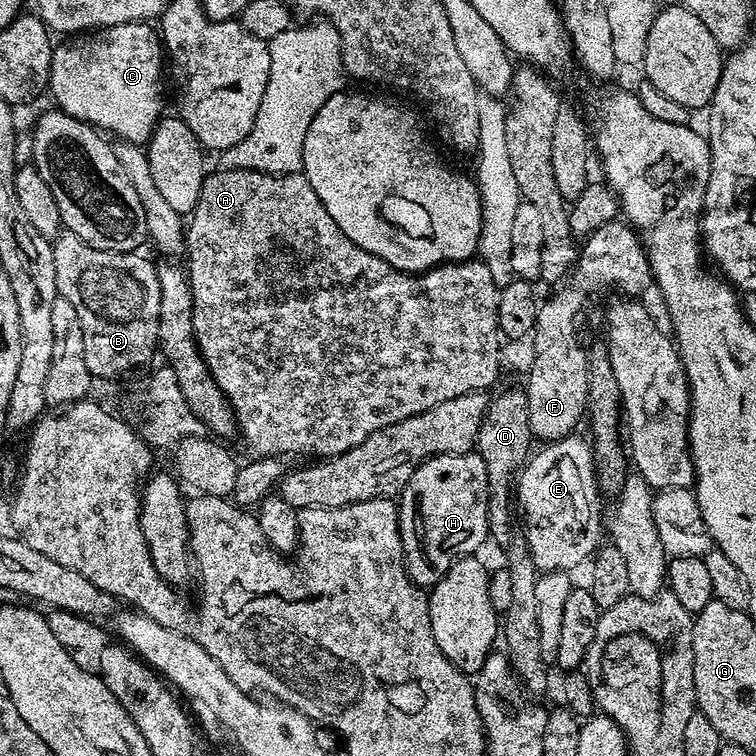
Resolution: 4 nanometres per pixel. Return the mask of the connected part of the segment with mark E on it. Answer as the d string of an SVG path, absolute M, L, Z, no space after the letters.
M580 434L564 437L543 445L544 448L533 451L518 476L518 508L524 511L524 529L522 535L528 541L528 549L534 558L537 573L566 572L579 564L587 565L591 561L602 540L601 493L597 489L596 468L592 460L589 441Z

